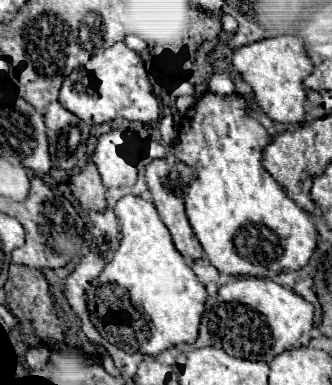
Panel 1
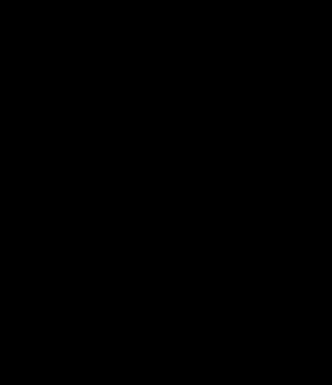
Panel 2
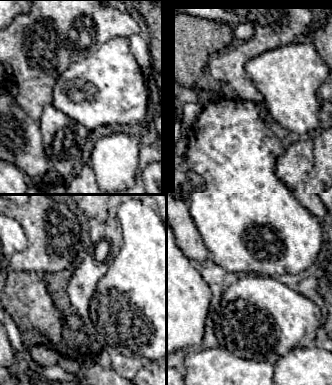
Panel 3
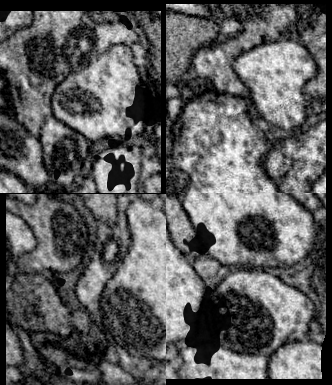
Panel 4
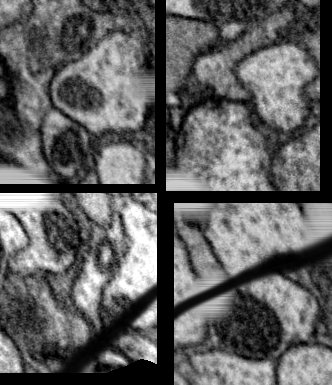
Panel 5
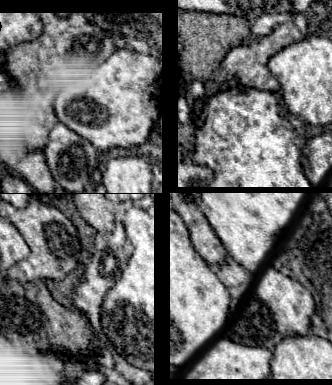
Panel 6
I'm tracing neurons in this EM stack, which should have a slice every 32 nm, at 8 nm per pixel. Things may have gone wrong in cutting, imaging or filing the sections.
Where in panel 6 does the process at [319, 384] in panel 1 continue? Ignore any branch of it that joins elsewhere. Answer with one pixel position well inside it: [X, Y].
[307, 363]

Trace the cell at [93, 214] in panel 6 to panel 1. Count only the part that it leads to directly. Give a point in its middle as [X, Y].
[86, 186]

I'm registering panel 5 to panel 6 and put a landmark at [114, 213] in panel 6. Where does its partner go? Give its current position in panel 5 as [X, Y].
[113, 207]

